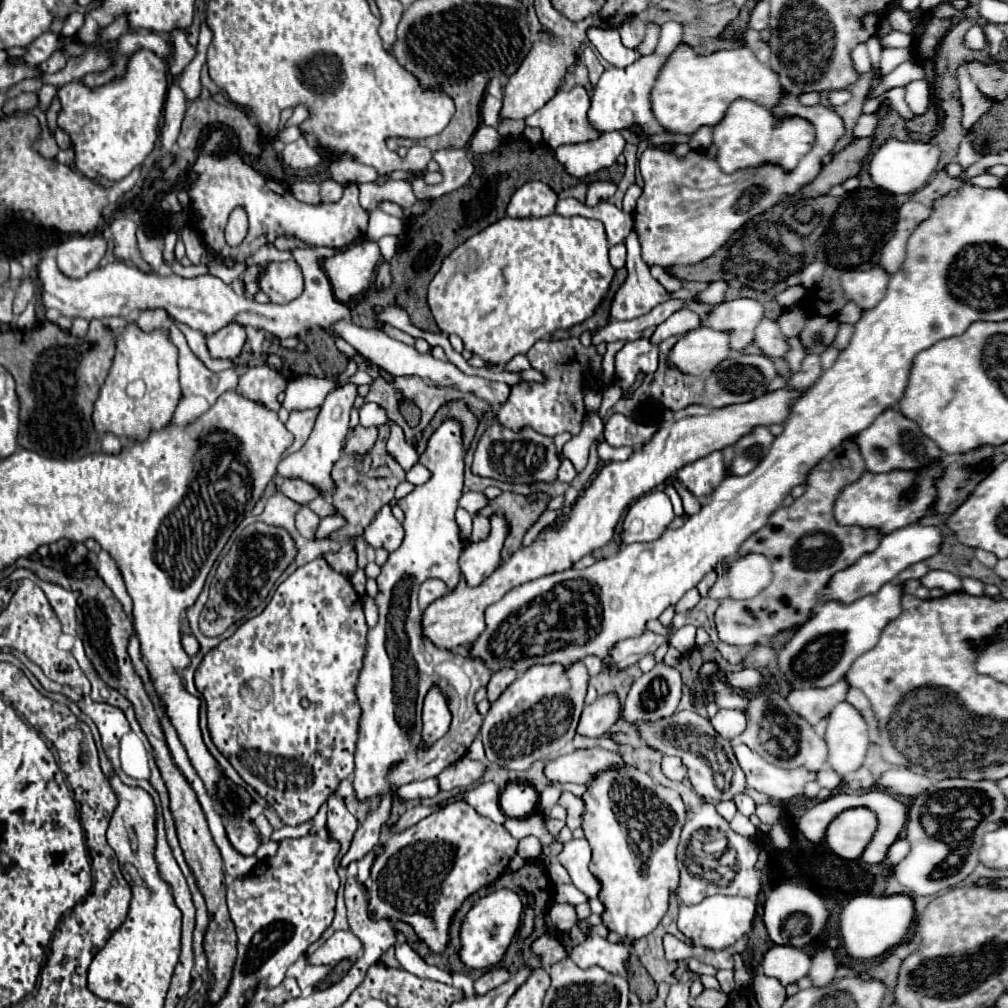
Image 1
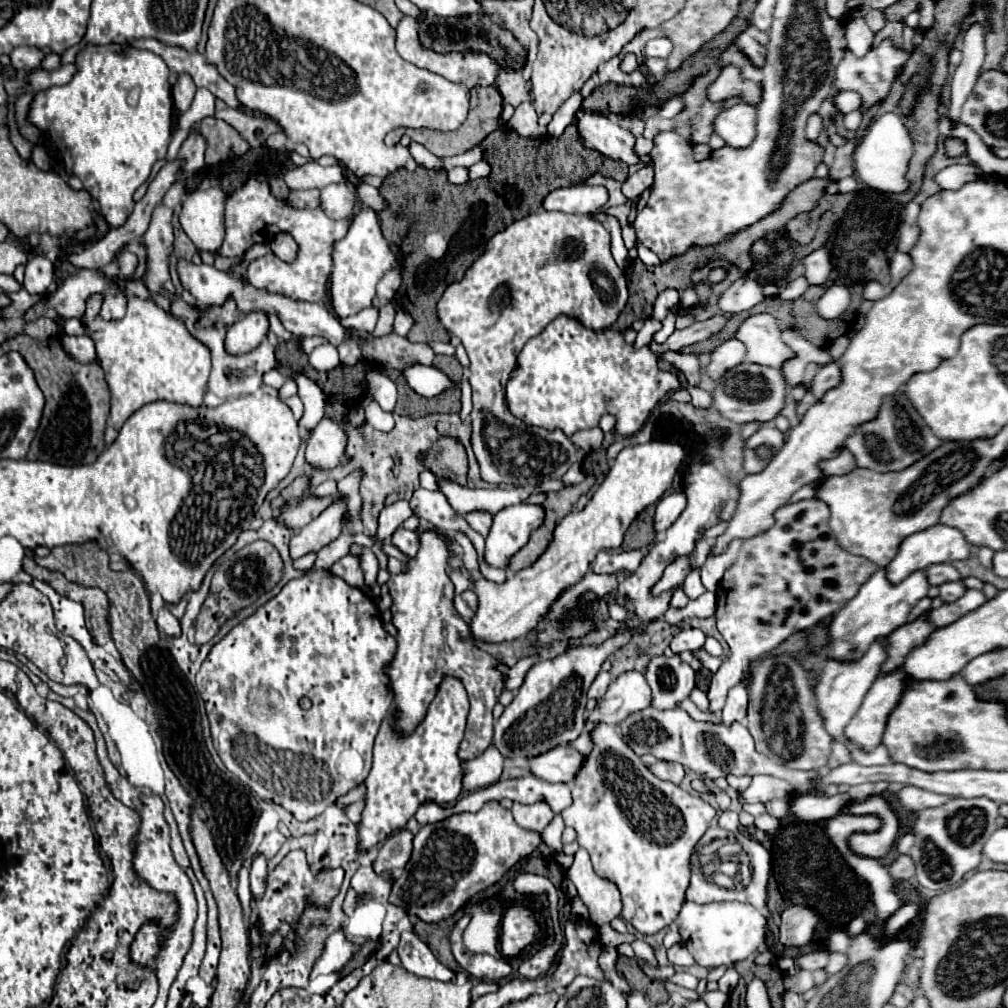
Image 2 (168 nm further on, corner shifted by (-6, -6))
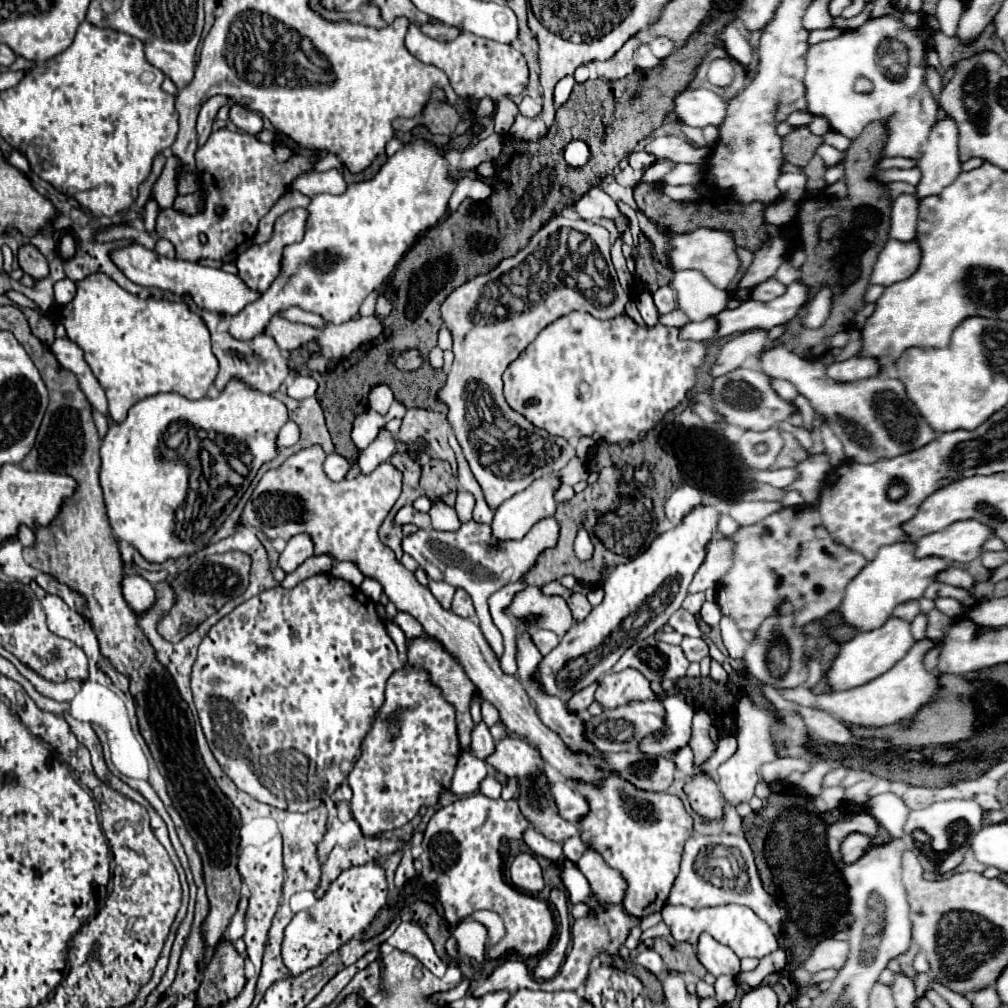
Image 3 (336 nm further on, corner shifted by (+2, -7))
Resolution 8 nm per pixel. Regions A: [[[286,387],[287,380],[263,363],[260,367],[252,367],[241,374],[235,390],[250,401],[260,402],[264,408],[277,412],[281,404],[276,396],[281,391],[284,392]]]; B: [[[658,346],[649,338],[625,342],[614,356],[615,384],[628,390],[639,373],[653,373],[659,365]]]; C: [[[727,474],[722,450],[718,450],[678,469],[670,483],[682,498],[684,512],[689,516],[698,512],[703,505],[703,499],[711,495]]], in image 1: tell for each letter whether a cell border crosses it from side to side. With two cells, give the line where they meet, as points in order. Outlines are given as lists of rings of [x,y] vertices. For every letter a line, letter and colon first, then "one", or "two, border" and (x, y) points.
A: one
B: one
C: two, border (675, 477), (695, 496), (702, 499)

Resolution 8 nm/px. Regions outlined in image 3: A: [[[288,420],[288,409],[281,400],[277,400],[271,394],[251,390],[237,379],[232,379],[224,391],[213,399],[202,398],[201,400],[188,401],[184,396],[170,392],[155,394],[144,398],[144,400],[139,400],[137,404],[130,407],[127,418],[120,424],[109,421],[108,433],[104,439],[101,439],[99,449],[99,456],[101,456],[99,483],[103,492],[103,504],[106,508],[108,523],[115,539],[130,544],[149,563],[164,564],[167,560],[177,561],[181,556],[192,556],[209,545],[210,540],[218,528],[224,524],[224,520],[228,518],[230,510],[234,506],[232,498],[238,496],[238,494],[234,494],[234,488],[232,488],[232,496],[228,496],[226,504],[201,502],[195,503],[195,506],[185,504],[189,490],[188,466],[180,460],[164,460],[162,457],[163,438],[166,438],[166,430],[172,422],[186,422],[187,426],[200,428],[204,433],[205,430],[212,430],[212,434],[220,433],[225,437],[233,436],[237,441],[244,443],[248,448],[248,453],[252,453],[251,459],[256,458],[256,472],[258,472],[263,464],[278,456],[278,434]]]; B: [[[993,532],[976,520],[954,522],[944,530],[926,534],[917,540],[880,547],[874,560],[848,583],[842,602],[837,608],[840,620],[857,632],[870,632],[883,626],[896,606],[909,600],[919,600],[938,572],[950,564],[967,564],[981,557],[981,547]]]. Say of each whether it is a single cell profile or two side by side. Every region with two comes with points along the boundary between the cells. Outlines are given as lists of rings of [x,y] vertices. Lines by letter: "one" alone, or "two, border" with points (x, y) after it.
A: one
B: two, border (915, 540), (914, 555), (916, 557), (935, 555), (946, 559), (950, 563)

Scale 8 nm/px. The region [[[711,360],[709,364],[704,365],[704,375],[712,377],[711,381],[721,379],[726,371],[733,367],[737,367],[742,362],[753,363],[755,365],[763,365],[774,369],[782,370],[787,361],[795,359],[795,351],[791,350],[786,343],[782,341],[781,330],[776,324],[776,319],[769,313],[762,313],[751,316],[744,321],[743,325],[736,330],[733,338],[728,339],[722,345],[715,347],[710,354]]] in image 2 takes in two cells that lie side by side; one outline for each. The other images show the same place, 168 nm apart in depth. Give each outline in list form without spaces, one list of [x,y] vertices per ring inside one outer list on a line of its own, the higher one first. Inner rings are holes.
[[[769,313],[746,319],[733,338],[746,345],[745,362],[748,363],[782,370],[782,366],[796,356],[795,351],[782,341],[776,319]]]
[[[731,338],[722,345],[715,347],[710,354],[709,364],[704,365],[704,375],[712,377],[711,381],[721,379],[726,371],[737,367],[740,363],[745,362],[747,350],[742,341]]]

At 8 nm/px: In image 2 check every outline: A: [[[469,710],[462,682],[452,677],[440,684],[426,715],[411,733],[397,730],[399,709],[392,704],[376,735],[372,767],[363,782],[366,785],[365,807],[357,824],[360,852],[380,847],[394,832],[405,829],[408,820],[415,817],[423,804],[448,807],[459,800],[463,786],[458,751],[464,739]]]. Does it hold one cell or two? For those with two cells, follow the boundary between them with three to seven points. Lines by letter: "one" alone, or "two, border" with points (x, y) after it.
A: one

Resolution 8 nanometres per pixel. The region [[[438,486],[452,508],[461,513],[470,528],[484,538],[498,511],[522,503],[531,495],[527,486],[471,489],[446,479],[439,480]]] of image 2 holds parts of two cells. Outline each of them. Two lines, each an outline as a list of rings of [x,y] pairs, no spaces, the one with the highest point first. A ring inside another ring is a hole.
[[[446,479],[439,480],[438,486],[452,508],[462,516],[470,511],[487,511],[494,516],[506,507],[522,503],[531,495],[527,486],[471,489]]]
[[[470,511],[470,513],[464,514],[463,517],[473,531],[476,531],[484,538],[487,537],[492,526],[493,515],[490,515],[487,511]]]

